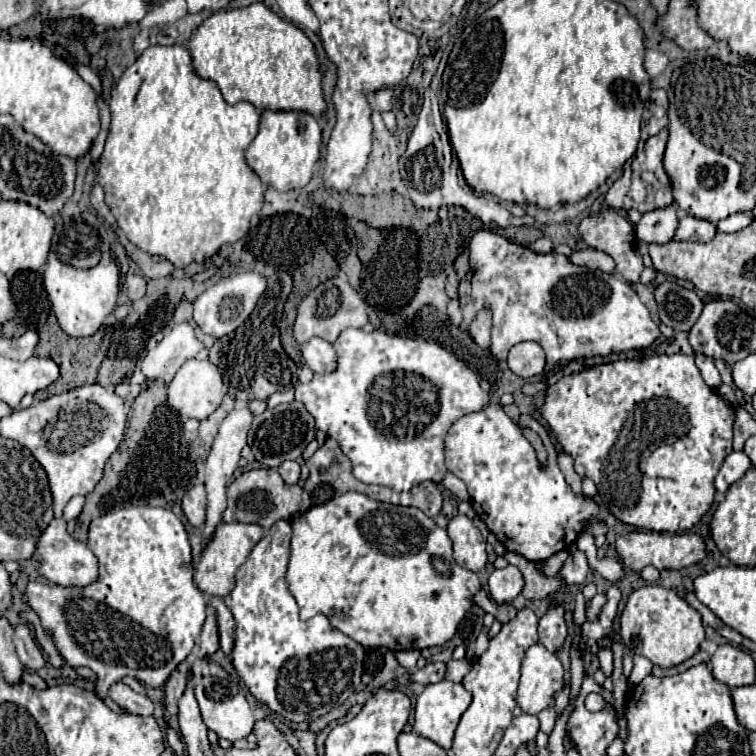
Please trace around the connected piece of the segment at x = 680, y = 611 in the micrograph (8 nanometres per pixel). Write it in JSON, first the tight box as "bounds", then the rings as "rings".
{"bounds":[619,586,705,668],"rings":[[[643,586],[629,596],[625,610],[621,612],[619,634],[623,646],[631,654],[645,656],[661,668],[685,662],[699,650],[699,644],[705,640],[699,612],[693,610],[675,590],[667,590],[663,586]]]}

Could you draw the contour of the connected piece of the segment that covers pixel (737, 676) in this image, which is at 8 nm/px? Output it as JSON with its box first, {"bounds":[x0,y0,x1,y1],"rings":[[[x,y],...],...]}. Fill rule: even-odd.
{"bounds":[711,646,755,688],"rings":[[[719,646],[717,652],[711,656],[711,672],[719,682],[727,684],[729,688],[755,684],[755,662],[739,646]]]}

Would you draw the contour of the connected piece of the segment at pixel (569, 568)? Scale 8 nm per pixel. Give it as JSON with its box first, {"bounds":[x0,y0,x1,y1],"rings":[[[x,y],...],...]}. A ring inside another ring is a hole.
{"bounds":[559,550,589,584],"rings":[[[579,550],[569,554],[565,566],[559,572],[559,576],[567,584],[581,584],[581,582],[585,582],[587,574],[589,574],[589,562],[587,562],[587,556],[583,552],[579,552]]]}

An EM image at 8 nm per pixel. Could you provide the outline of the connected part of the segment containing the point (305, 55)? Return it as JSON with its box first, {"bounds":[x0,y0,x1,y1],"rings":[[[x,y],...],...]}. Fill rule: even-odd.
{"bounds":[187,4,325,112],"rings":[[[263,4],[211,14],[189,38],[187,50],[195,74],[215,82],[227,104],[247,100],[255,108],[263,106],[263,110],[325,112],[315,46],[301,28],[279,18]]]}

